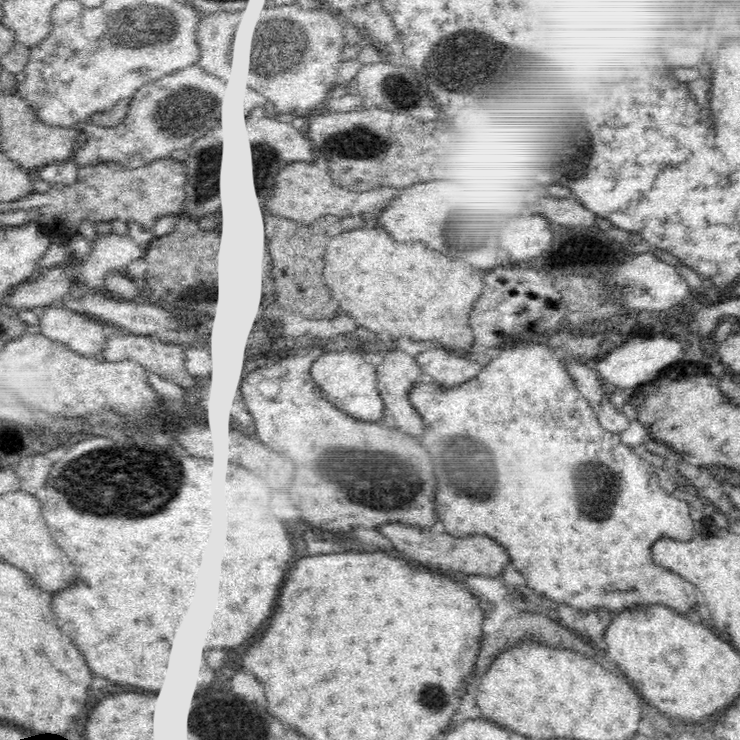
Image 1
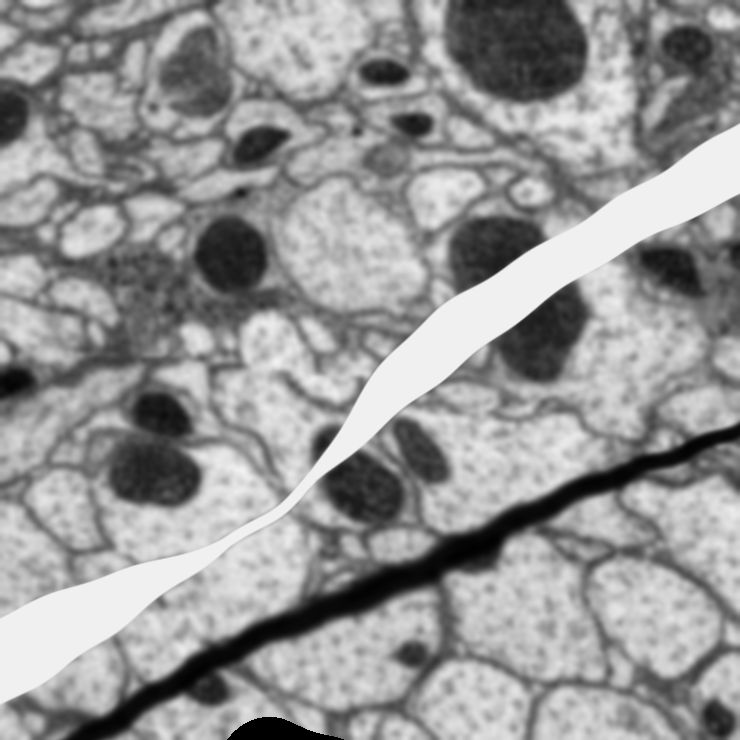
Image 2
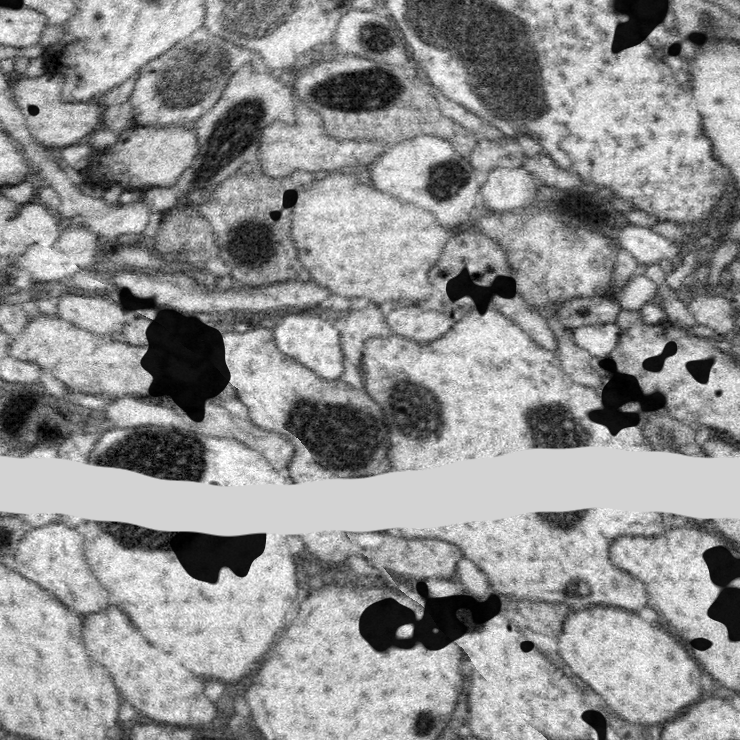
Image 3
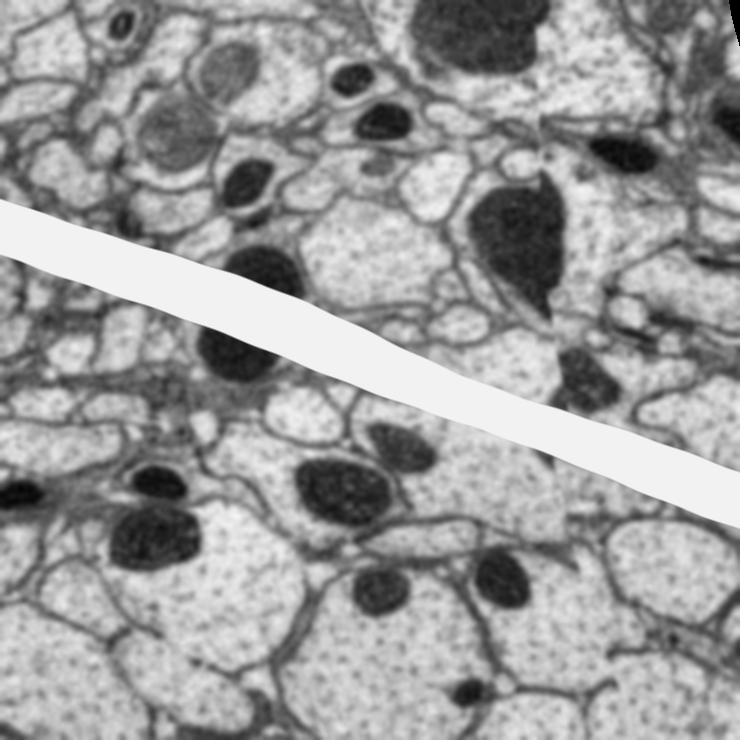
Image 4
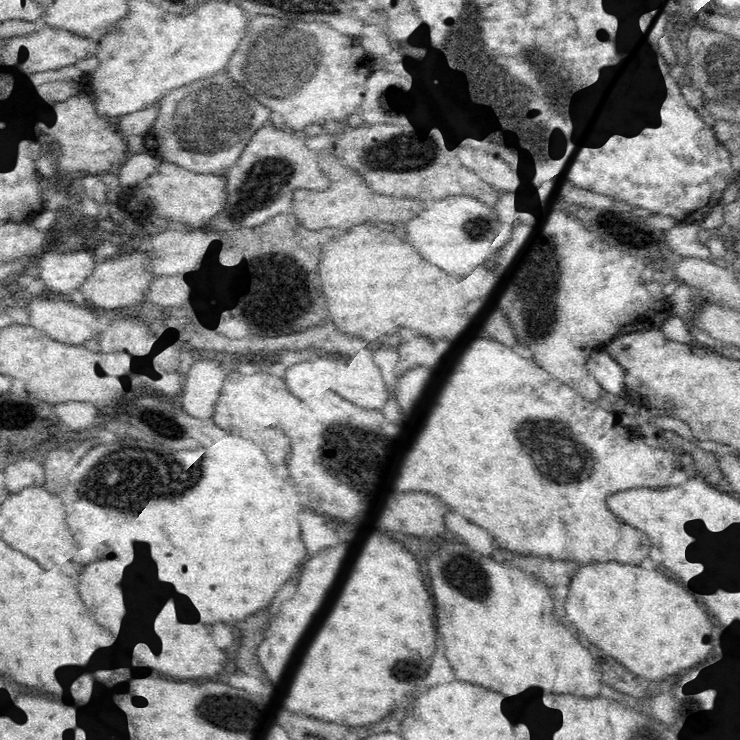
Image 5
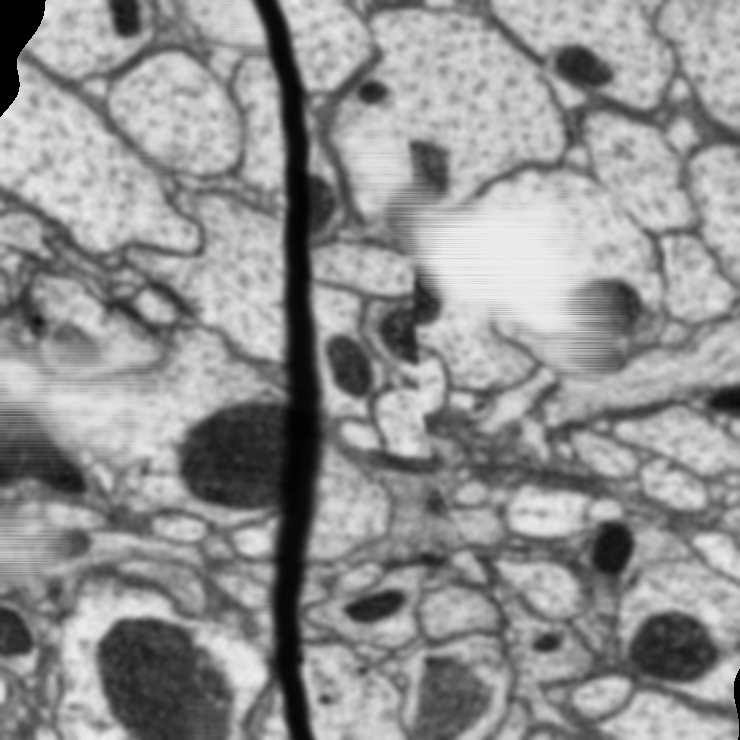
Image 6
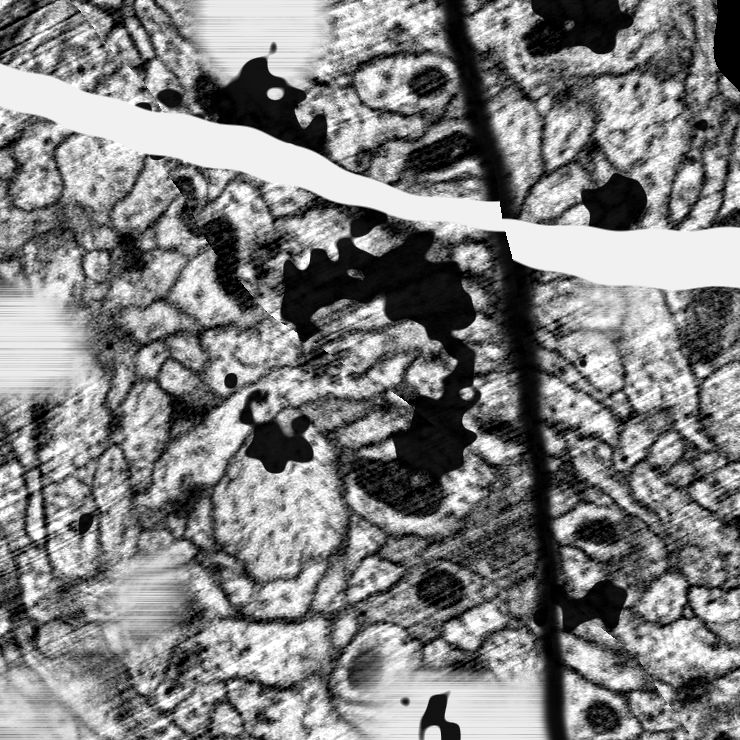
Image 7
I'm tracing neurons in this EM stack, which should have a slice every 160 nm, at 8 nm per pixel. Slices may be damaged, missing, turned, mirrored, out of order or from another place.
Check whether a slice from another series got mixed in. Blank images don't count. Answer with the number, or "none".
7

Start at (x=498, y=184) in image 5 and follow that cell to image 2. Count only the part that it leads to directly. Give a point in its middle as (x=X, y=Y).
(x=463, y=133)

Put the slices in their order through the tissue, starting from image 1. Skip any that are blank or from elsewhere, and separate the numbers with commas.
1, 3, 5, 4, 2, 6

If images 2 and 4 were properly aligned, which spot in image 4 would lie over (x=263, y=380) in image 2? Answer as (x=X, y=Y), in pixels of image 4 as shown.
(x=240, y=437)

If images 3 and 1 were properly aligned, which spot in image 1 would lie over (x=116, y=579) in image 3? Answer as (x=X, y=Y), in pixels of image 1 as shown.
(x=77, y=539)

